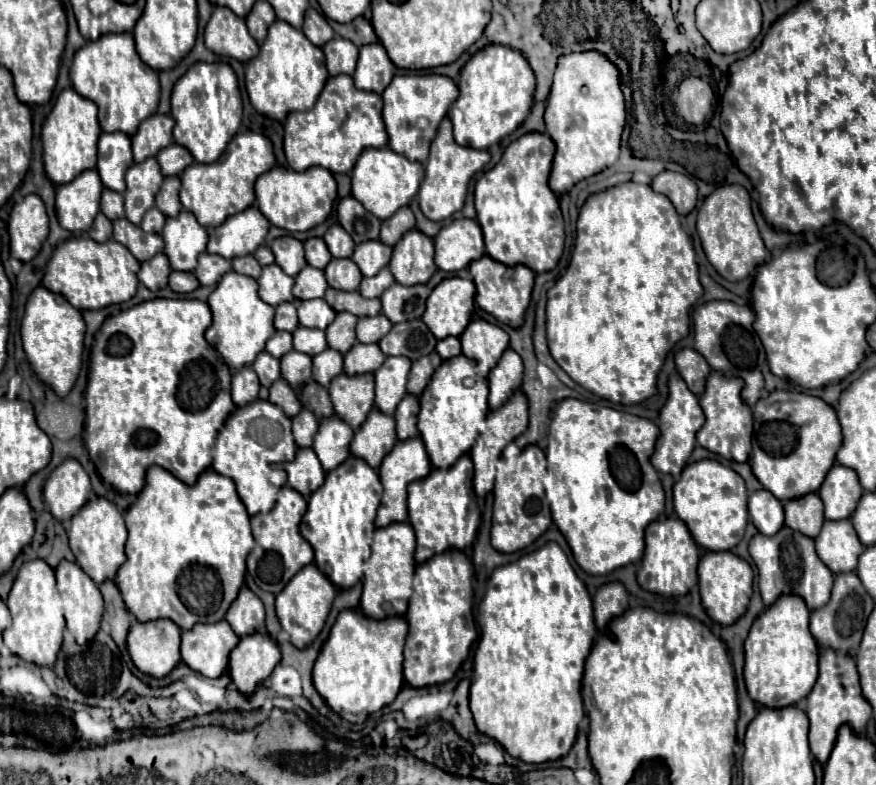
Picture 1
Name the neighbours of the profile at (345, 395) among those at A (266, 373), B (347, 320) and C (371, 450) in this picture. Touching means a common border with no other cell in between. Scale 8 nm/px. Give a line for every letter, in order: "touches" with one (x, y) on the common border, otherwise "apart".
A: apart
B: apart
C: touches (364, 419)

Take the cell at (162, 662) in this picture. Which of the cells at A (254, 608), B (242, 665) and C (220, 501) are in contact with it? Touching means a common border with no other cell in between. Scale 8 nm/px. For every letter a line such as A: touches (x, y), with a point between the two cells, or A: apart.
A: apart
B: apart
C: touches (159, 618)

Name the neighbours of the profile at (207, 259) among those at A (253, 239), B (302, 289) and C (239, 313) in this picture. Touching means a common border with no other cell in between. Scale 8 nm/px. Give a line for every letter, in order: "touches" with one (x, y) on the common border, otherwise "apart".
A: touches (217, 254)
B: apart
C: touches (222, 276)

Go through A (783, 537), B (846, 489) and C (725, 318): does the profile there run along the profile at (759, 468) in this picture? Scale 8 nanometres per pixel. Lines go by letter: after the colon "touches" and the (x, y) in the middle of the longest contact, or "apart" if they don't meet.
A: apart
B: touches (825, 476)
C: touches (757, 401)

